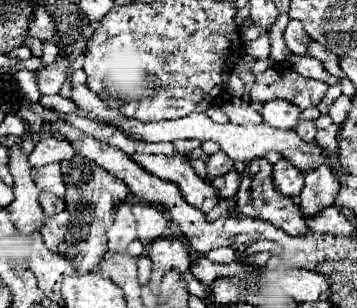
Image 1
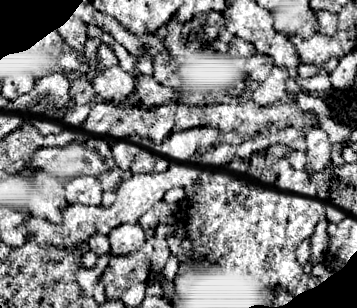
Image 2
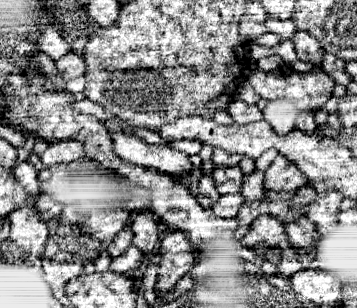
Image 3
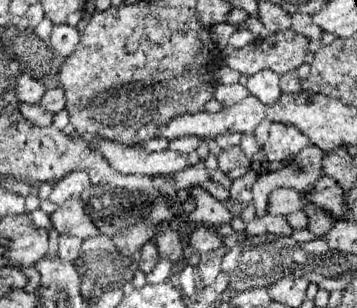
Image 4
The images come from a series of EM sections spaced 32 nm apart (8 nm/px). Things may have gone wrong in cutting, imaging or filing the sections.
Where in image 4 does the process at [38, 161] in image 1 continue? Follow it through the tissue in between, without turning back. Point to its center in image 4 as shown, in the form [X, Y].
[70, 188]

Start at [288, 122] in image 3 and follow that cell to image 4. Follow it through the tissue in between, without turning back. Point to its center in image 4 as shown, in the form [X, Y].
[264, 84]

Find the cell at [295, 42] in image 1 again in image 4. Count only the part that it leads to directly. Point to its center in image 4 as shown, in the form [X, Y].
[271, 18]

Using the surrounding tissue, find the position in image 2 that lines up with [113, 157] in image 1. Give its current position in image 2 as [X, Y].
[223, 119]

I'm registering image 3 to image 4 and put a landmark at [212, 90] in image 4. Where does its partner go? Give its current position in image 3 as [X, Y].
[230, 103]

